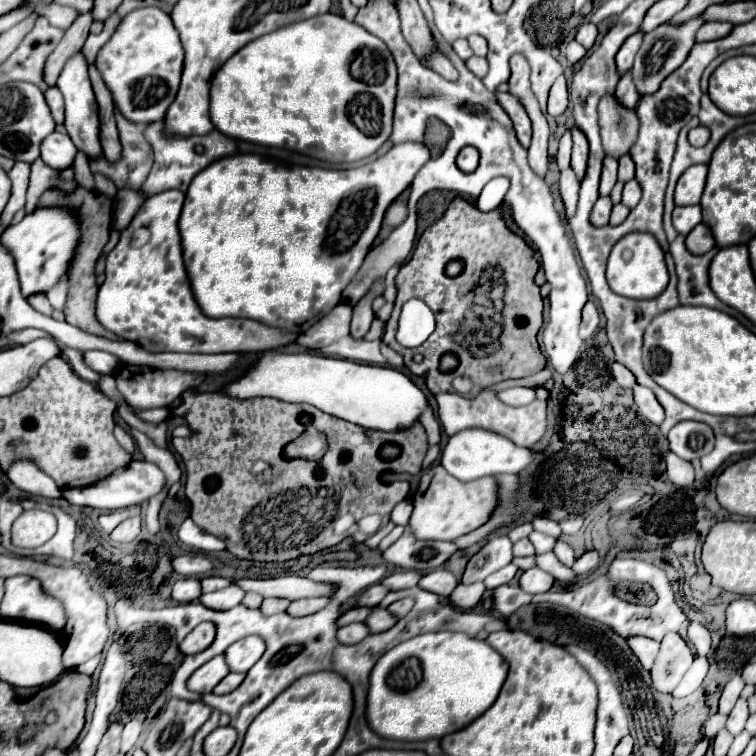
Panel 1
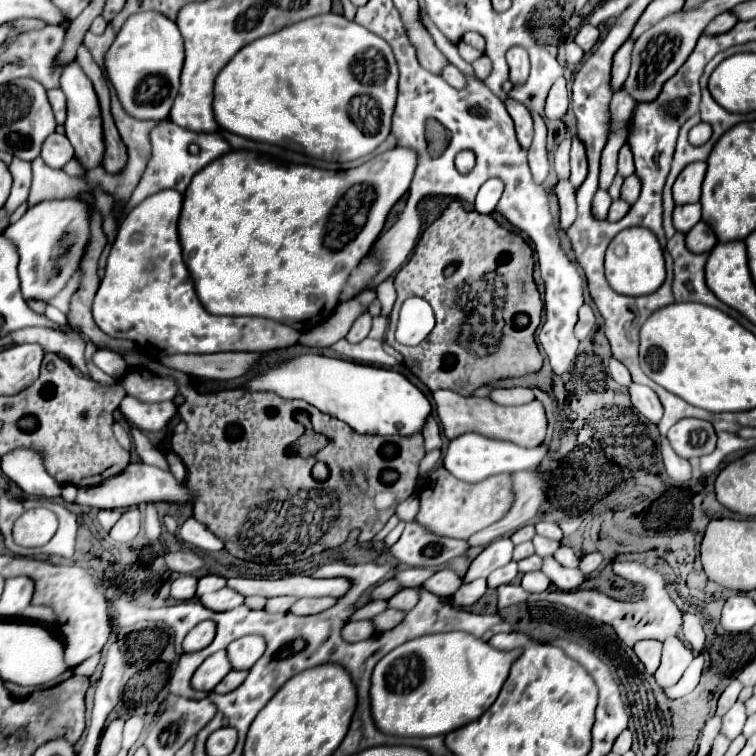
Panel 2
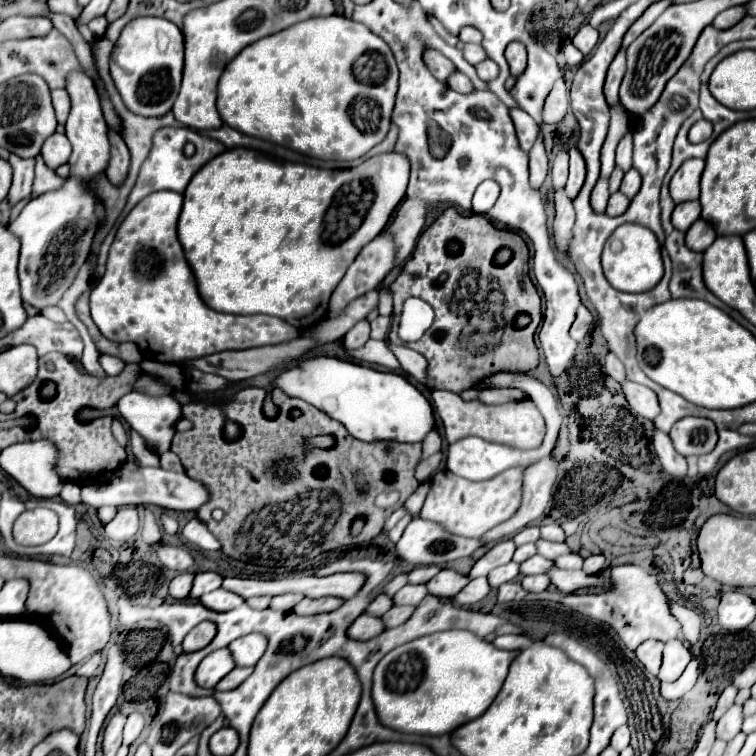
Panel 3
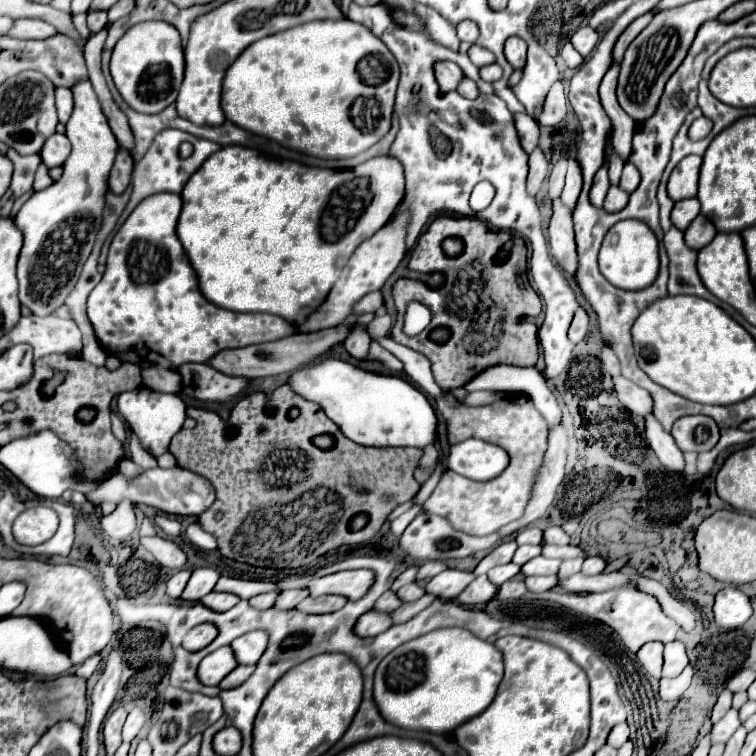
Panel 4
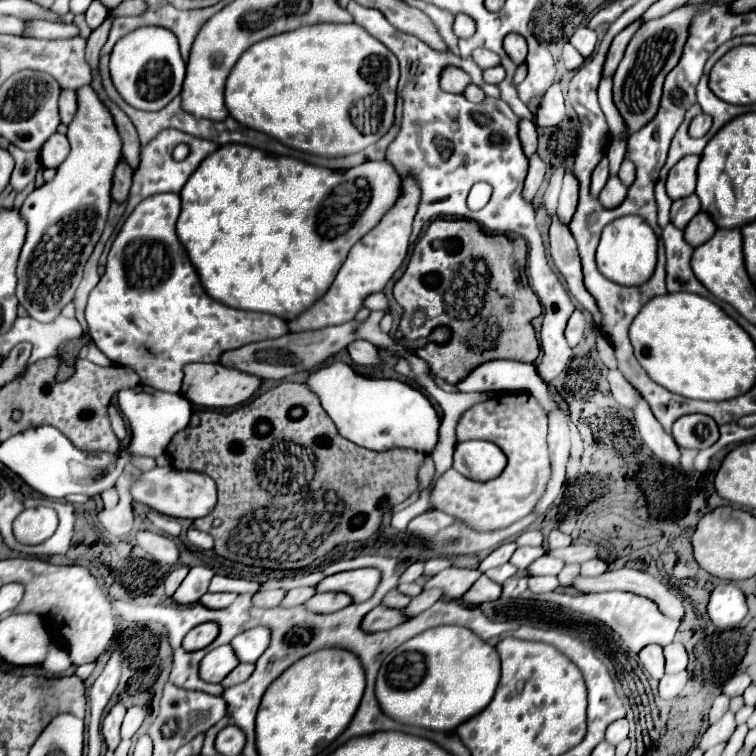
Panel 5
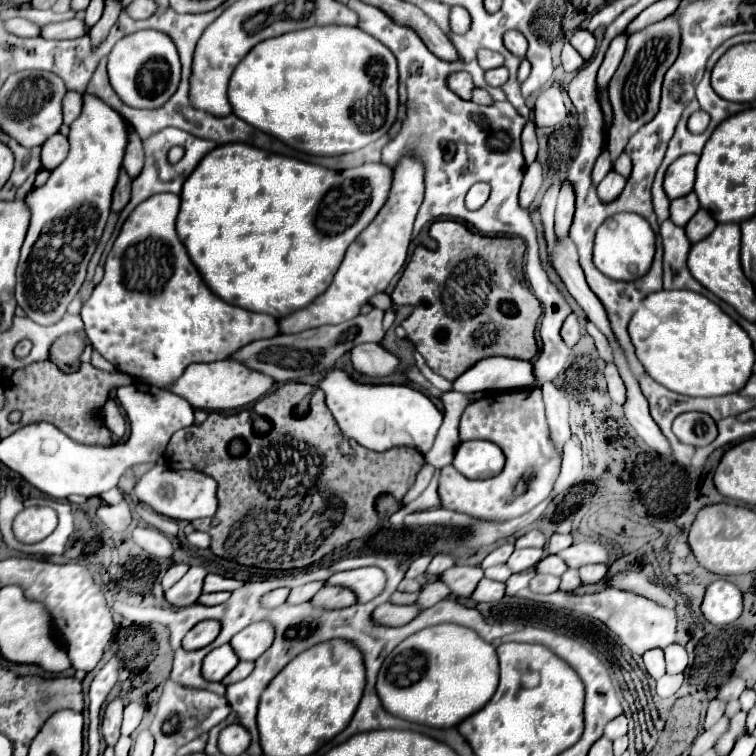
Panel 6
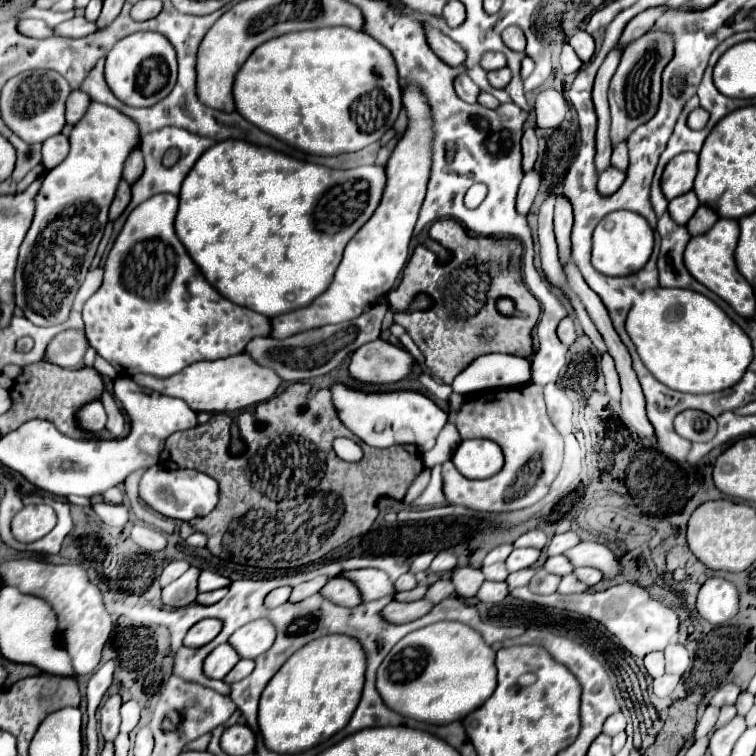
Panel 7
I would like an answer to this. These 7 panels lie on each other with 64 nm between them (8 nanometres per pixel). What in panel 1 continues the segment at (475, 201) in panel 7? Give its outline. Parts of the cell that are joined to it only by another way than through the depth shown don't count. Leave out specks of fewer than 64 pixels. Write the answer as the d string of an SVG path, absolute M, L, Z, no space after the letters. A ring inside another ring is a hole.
M504 176L492 178L492 180L484 186L482 194L478 196L476 206L478 206L482 212L490 212L492 208L496 208L496 206L500 206L500 204L504 202L504 196L506 196L508 188L510 188L510 180L508 180L508 178L504 178Z

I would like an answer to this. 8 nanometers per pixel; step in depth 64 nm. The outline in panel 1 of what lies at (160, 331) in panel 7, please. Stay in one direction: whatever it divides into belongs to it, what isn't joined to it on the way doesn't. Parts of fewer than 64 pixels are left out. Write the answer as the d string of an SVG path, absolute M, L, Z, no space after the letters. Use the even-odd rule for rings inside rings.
M178 190L160 192L150 196L144 202L144 208L134 216L132 224L120 234L120 242L116 248L106 256L106 280L100 286L98 302L96 302L96 318L100 324L114 332L116 336L136 342L144 350L150 352L200 352L200 354L218 354L218 352L262 352L270 348L284 346L294 342L296 336L284 330L268 328L260 322L246 320L246 318L206 318L190 290L190 282L186 276L186 268L182 262L182 248L180 248L180 234L178 234L178 216L182 212L186 194ZM146 226L150 230L150 240L142 248L132 246L132 236L138 228Z

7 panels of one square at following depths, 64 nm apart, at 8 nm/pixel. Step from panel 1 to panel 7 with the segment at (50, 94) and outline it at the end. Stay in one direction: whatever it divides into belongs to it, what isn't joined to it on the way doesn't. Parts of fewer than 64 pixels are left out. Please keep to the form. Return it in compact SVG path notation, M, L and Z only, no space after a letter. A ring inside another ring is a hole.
M82 90L70 92L70 96L66 100L66 122L70 126L76 124L84 116L88 104L90 104L90 96L86 92L82 92Z

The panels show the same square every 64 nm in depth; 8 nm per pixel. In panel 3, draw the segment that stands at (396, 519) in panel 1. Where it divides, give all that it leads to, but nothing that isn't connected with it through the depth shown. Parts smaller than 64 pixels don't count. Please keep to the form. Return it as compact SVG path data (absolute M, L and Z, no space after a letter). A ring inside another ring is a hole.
M430 482L420 484L418 490L404 502L404 508L406 508L408 514L412 514L412 516L418 516L418 514L420 514L420 508L422 508L424 498L426 498L426 494L428 494L428 486L430 486Z

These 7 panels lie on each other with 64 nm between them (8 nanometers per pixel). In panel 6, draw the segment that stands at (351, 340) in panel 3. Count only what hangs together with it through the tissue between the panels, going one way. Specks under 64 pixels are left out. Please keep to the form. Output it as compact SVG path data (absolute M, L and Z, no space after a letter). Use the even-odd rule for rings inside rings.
M358 344L350 354L354 368L368 376L388 376L398 366L398 358L388 354L380 344Z

